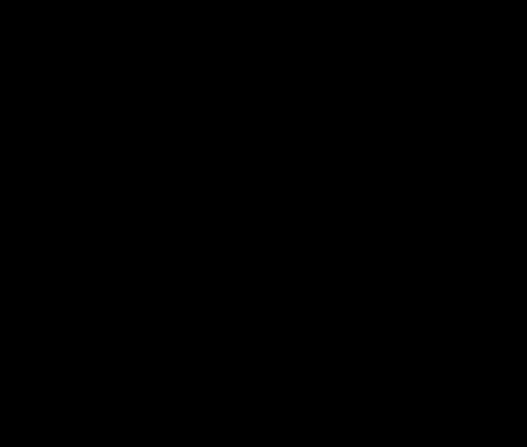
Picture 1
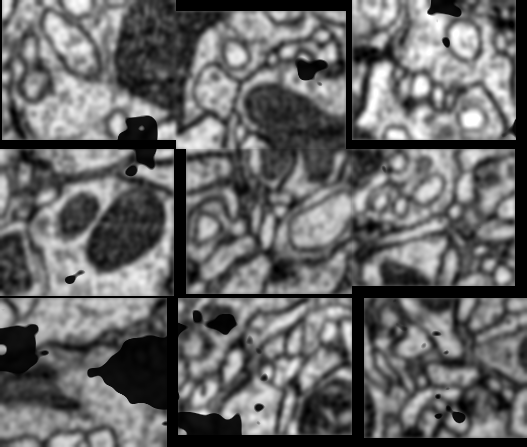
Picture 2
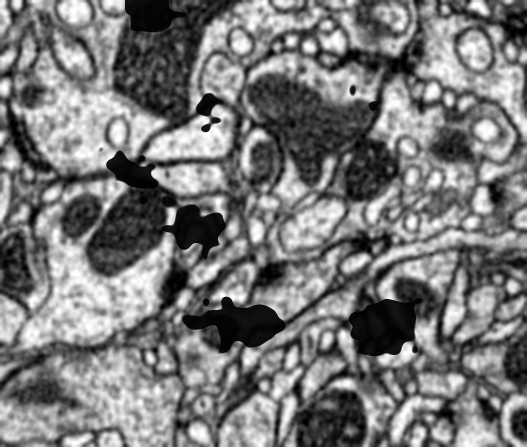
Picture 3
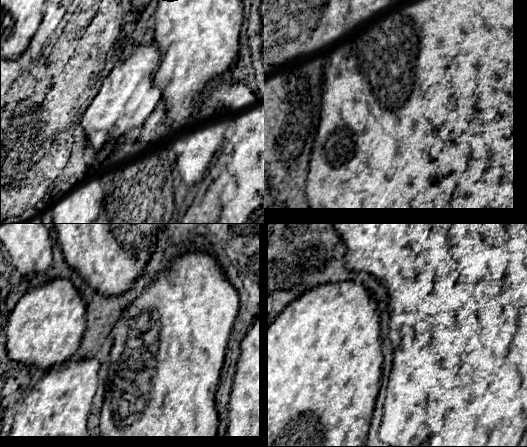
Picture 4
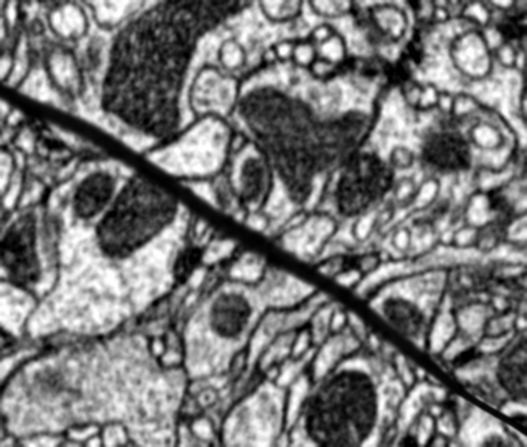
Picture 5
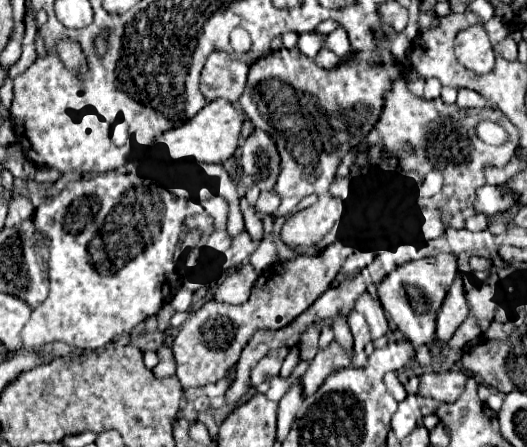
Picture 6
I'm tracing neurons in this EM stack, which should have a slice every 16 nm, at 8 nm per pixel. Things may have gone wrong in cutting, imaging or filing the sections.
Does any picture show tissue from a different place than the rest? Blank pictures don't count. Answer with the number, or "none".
4

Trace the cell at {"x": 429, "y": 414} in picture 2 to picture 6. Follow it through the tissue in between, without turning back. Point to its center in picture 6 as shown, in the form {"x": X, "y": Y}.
{"x": 415, "y": 445}

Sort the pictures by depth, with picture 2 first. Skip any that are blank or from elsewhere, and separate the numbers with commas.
2, 3, 5, 6

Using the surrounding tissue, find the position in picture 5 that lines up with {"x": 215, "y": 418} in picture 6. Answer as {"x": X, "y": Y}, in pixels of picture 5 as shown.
{"x": 219, "y": 412}

